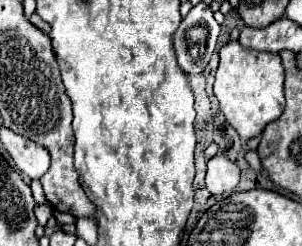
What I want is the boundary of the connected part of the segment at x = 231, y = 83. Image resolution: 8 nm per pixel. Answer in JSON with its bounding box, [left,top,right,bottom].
[214,40,284,140]

